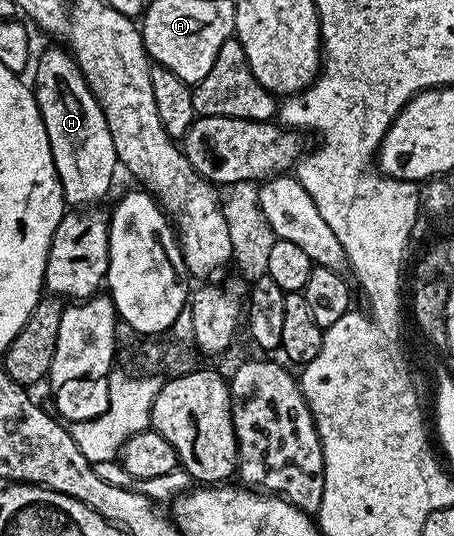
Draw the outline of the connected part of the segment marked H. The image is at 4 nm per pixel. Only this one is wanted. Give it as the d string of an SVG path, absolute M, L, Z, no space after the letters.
M60 47L41 53L36 63L34 94L46 125L46 137L50 137L50 153L54 157L64 202L72 209L87 209L99 204L100 198L111 189L112 178L118 172L118 160L114 153L114 137L110 137L110 125L106 125L106 117L94 93L88 88L76 60Z

